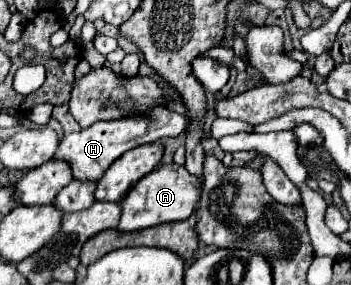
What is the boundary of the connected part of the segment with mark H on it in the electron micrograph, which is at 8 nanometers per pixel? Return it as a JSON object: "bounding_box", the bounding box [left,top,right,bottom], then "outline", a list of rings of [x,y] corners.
{"bounding_box":[52,105,187,181],"outline":[[[59,105],[52,112],[52,117],[57,119],[63,127],[63,139],[59,141],[59,149],[53,159],[65,161],[71,167],[73,179],[77,181],[99,181],[101,175],[107,171],[107,167],[119,159],[125,151],[153,143],[163,137],[179,137],[185,131],[187,117],[167,109],[167,107],[155,107],[149,117],[127,117],[119,121],[99,121],[87,129],[81,129],[75,119],[71,119],[67,105]]]}

